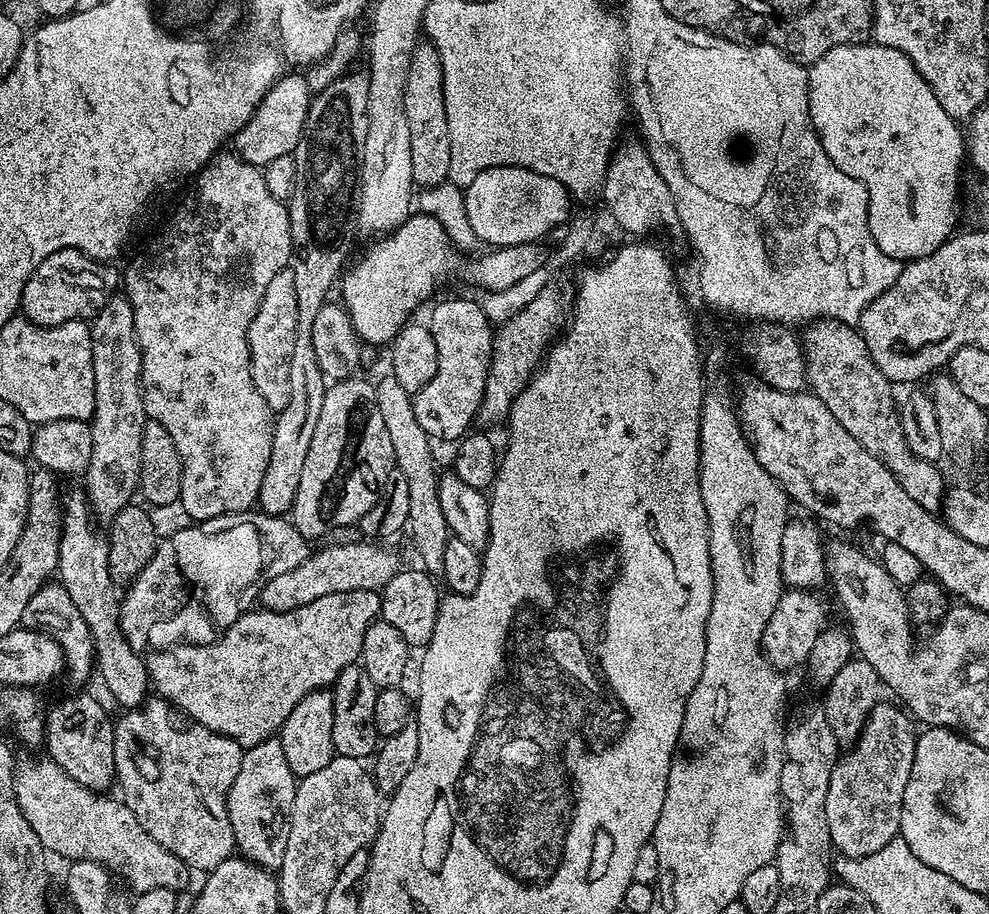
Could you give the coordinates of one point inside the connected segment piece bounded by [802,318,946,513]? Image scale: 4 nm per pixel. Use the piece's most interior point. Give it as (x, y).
(839, 370)

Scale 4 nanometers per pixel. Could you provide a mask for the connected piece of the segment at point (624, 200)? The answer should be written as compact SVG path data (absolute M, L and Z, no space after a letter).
M636 140L617 143L604 179L604 204L616 219L617 226L625 228L632 238L648 238L651 232L660 232L663 228L680 228L676 197L670 194L668 182L660 176L660 169L652 165L652 158L653 153L641 141L640 144Z

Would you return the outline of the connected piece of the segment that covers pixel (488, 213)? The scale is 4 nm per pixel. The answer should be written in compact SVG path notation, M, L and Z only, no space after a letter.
M494 166L482 170L482 174L478 174L463 191L471 229L481 245L492 248L543 241L547 232L568 223L574 208L573 197L562 182L518 166Z

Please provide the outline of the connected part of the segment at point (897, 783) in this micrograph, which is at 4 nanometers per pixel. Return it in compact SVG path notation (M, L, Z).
M881 702L873 706L852 749L837 759L830 786L826 786L826 826L830 826L833 849L841 857L866 858L900 836L902 802L914 766L917 735L913 717L899 703Z

